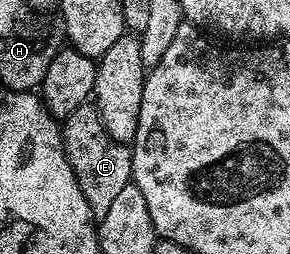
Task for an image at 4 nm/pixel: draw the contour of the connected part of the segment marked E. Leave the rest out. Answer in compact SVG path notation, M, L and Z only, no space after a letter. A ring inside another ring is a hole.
M90 102L76 106L76 110L61 121L60 127L64 154L80 182L80 190L84 190L84 198L88 198L88 206L95 217L100 218L108 214L112 198L118 197L120 190L132 182L130 148L110 137L108 130L104 130L98 109Z

